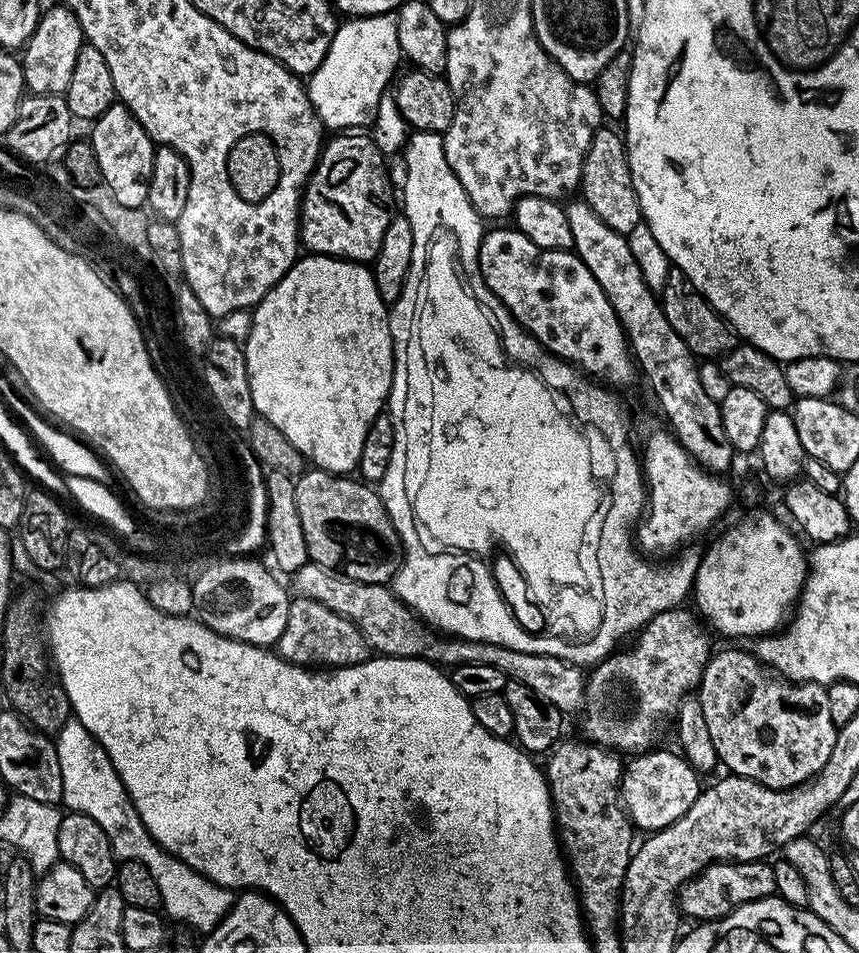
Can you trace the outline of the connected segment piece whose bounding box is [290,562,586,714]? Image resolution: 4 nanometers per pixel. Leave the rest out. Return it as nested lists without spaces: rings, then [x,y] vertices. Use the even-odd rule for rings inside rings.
[[[311,562],[303,564],[298,571],[291,573],[290,580],[296,587],[297,597],[305,596],[322,602],[322,606],[334,610],[351,622],[364,635],[373,653],[382,656],[414,656],[418,660],[426,660],[437,666],[445,666],[444,664],[455,666],[474,662],[479,662],[481,666],[494,666],[494,670],[502,670],[502,674],[508,680],[530,686],[530,690],[535,690],[539,696],[546,698],[550,706],[558,706],[560,712],[571,714],[581,711],[584,703],[586,672],[581,665],[573,664],[571,660],[522,650],[510,650],[506,646],[488,642],[445,638],[429,630],[419,619],[413,618],[409,609],[400,603],[400,599],[396,597],[391,587],[351,580],[343,572],[331,572],[321,564]]]

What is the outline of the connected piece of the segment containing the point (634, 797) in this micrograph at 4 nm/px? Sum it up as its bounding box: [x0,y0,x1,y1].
[620,750,702,834]

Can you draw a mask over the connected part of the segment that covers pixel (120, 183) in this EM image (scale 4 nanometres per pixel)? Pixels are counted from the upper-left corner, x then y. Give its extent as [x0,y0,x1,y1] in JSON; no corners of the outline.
[90,102,157,208]

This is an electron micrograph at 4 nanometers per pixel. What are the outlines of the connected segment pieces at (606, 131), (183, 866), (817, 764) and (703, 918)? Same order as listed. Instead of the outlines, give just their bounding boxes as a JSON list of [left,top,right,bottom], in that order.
[[579,126,642,234],[54,720,233,934],[698,648,838,788],[678,860,776,922]]

